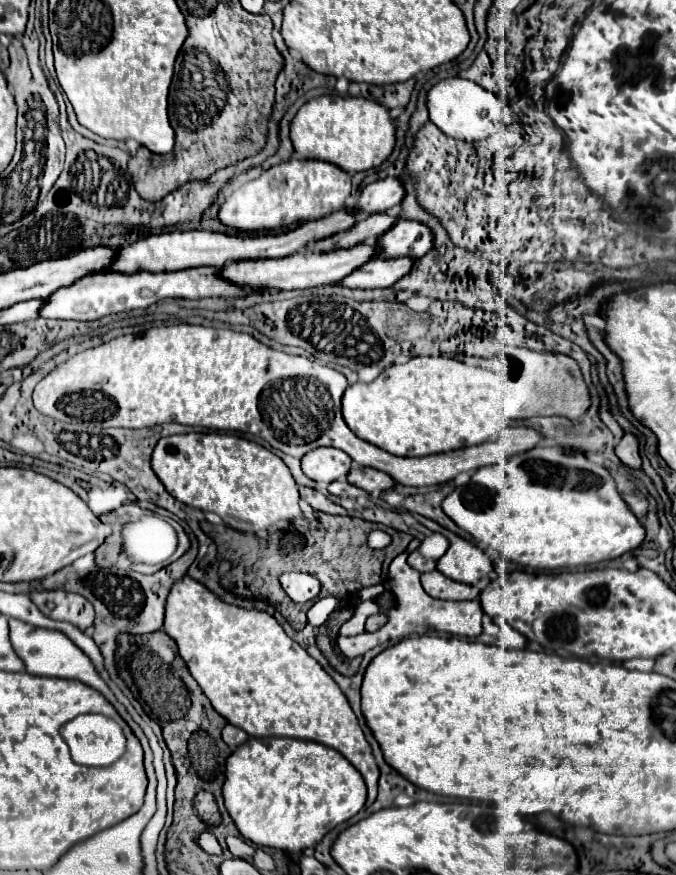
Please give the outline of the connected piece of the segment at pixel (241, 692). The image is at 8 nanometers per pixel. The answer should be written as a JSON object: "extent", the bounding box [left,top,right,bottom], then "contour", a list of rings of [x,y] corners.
{"extent":[164,575,380,807],"contour":[[[186,575],[172,585],[172,591],[166,599],[164,631],[176,641],[178,651],[186,661],[192,677],[202,687],[204,695],[210,699],[212,707],[222,717],[226,717],[228,723],[244,729],[250,737],[294,737],[316,741],[336,749],[362,773],[368,785],[366,805],[370,807],[376,801],[380,769],[374,761],[372,747],[366,741],[364,731],[360,729],[346,695],[340,691],[336,681],[318,665],[318,661],[312,659],[296,641],[292,641],[284,633],[284,629],[274,617],[264,611],[246,611],[228,605],[204,585]]]}

